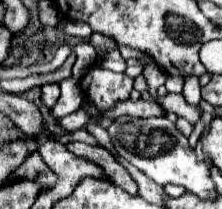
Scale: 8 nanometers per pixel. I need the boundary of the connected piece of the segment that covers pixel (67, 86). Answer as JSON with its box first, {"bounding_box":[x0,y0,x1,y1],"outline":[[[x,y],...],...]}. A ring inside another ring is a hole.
{"bounding_box":[52,78,84,118],"outline":[[[68,78],[64,82],[60,82],[60,88],[62,88],[62,94],[60,94],[60,100],[56,102],[56,106],[52,108],[52,116],[54,118],[62,118],[62,116],[68,116],[72,112],[76,112],[84,100],[84,94],[82,94],[82,88],[80,88],[80,82],[76,78]]]}

